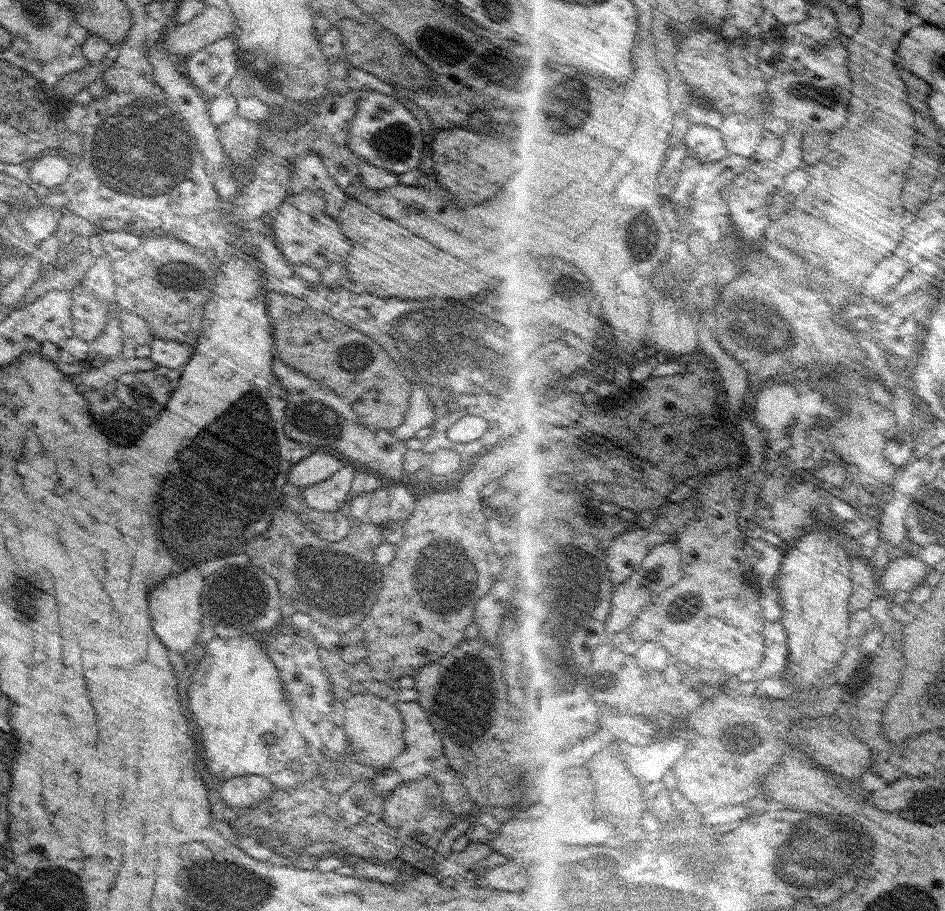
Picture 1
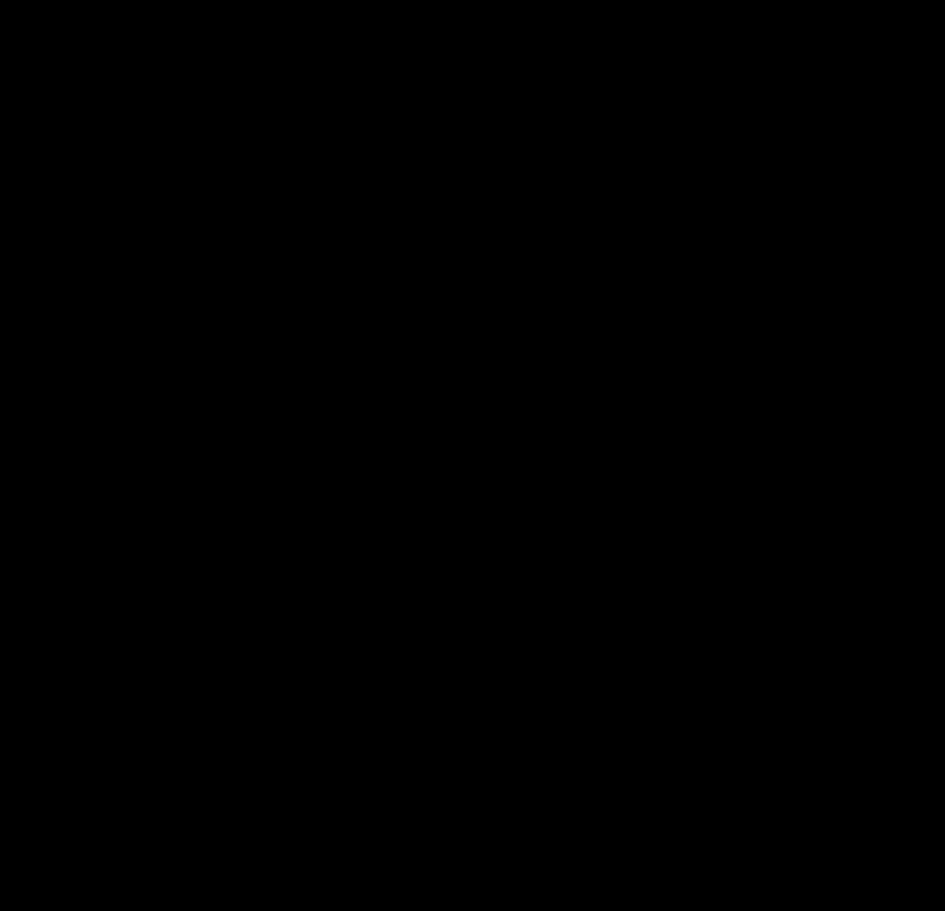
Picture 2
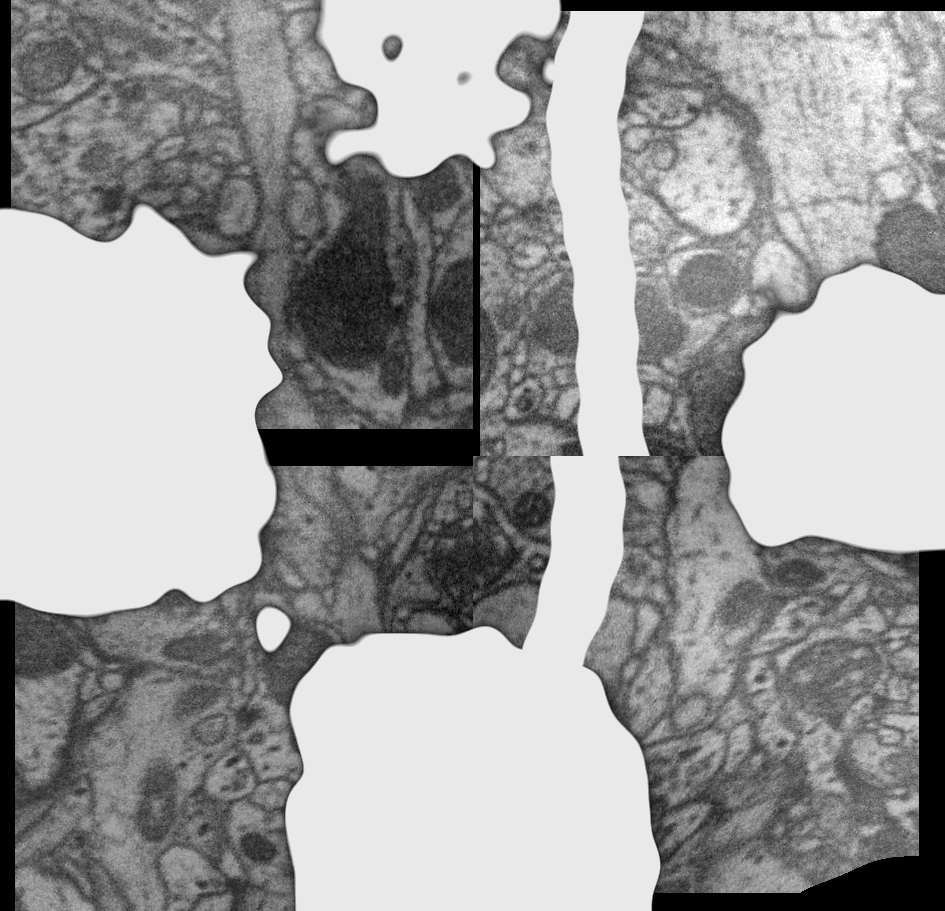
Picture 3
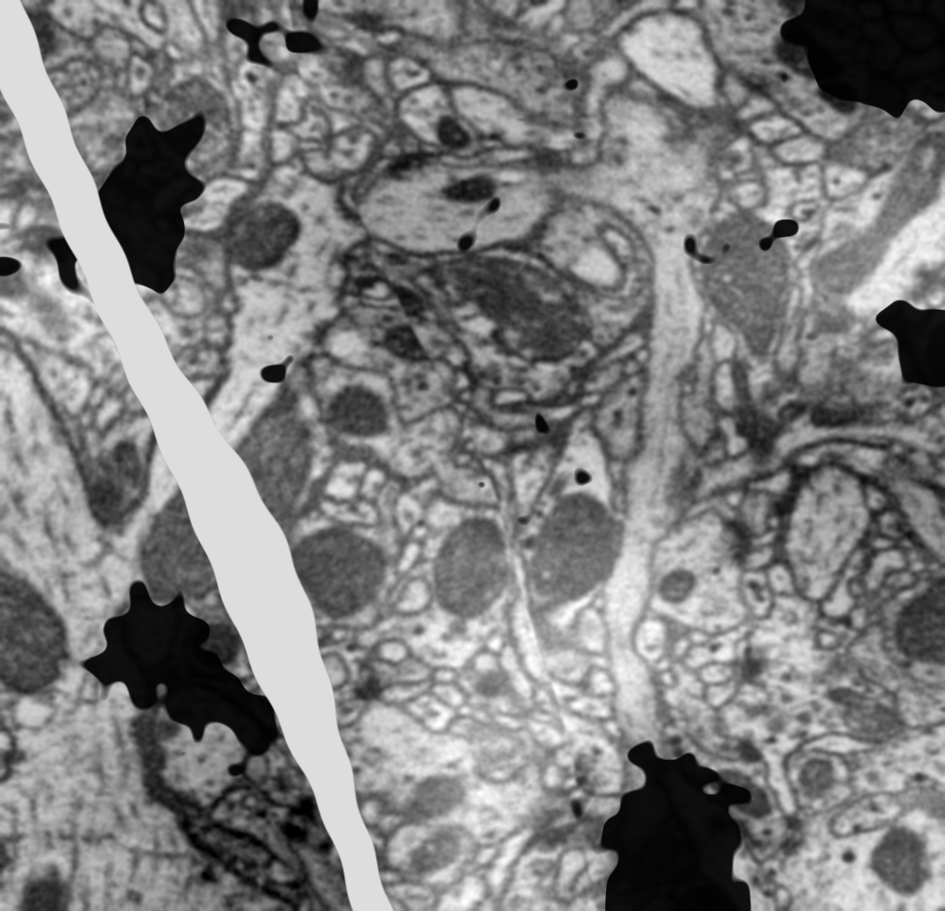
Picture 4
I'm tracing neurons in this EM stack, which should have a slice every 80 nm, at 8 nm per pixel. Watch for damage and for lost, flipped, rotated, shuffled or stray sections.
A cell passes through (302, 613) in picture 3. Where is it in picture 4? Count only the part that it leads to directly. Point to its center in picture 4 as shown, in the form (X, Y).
(724, 345)

